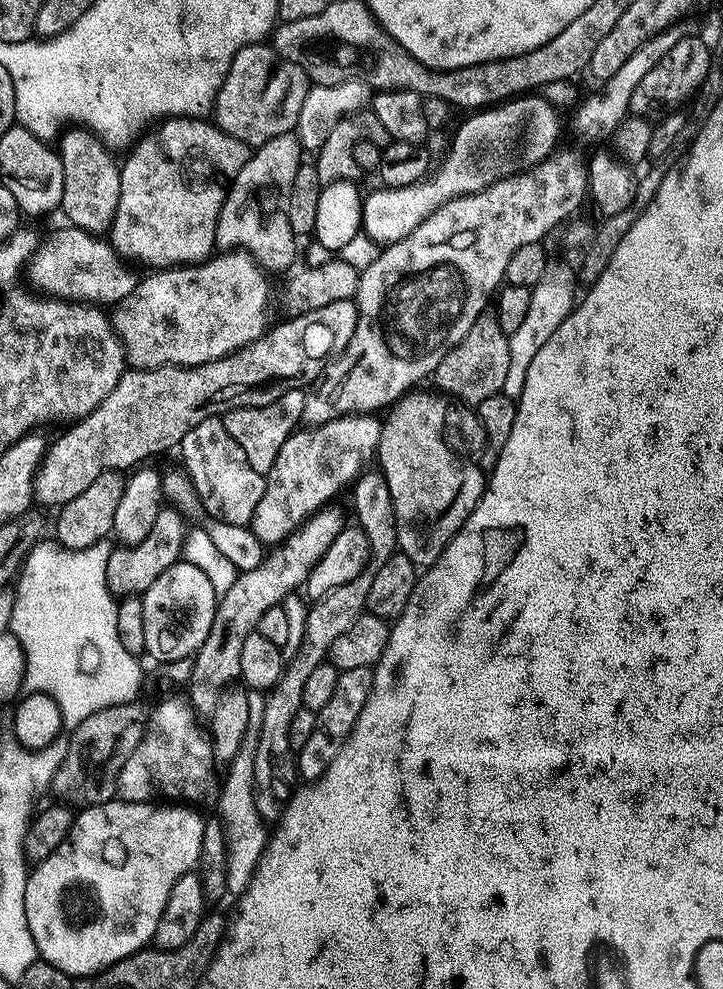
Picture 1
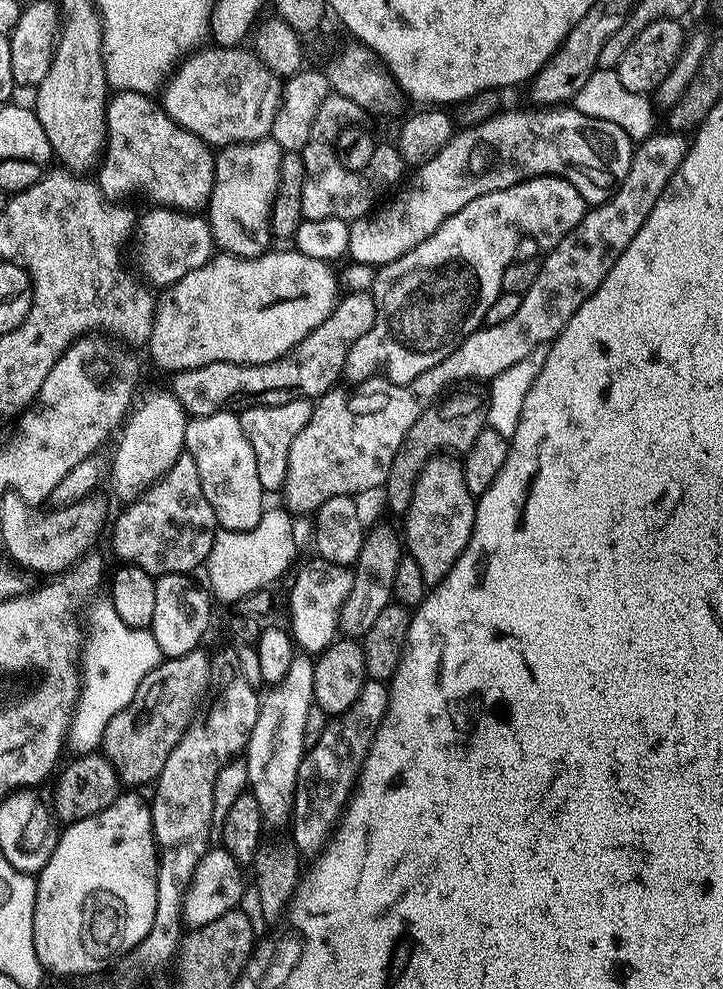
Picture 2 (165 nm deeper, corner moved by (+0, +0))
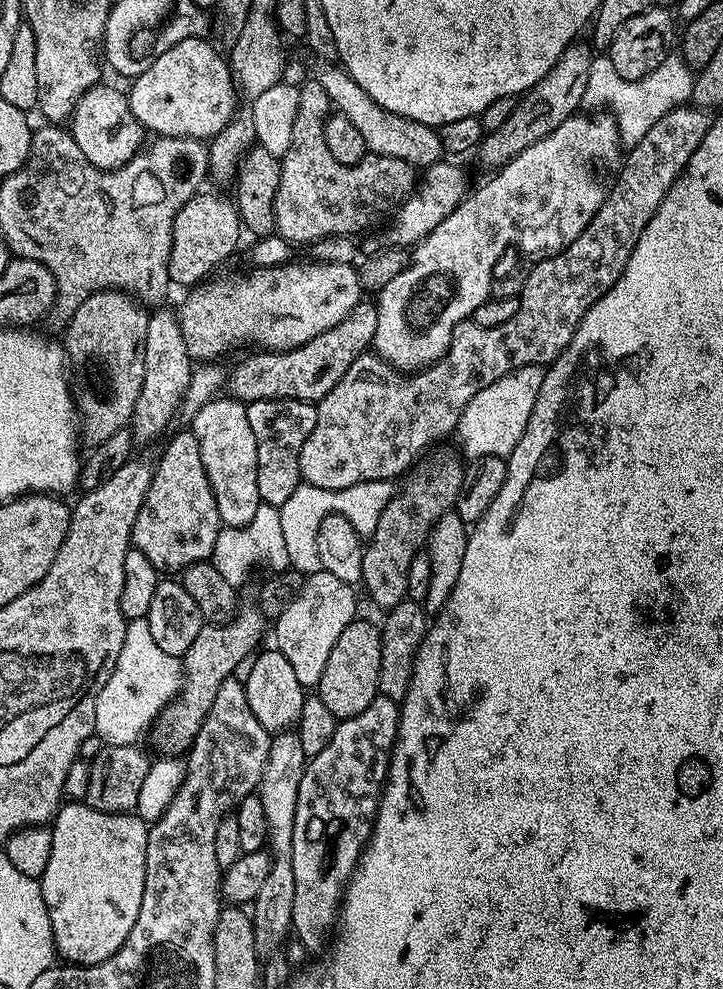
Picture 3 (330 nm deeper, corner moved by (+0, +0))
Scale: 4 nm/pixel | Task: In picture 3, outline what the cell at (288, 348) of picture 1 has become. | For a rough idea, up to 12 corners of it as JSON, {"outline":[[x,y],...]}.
{"outline":[[375,303],[289,352],[253,351],[233,400],[318,402],[378,330]]}

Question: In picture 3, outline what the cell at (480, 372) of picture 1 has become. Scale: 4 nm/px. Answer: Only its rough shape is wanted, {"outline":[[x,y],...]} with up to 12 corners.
{"outline":[[429,455],[363,545],[362,588],[405,600],[410,562],[455,509],[465,465]]}

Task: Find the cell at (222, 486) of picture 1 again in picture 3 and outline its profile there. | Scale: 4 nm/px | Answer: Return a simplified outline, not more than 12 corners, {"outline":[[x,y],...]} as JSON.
{"outline":[[241,401],[190,421],[220,522],[241,528],[262,503],[258,446]]}

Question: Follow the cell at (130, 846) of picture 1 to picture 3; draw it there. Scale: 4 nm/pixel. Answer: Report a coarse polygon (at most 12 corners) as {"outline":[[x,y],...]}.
{"outline":[[68,802],[40,890],[56,954],[97,964],[126,942],[149,825]]}

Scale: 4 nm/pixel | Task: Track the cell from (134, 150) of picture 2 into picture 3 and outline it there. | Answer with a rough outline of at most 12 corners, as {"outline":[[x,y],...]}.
{"outline":[[107,82],[70,117],[78,150],[106,169],[146,140],[127,95]]}

